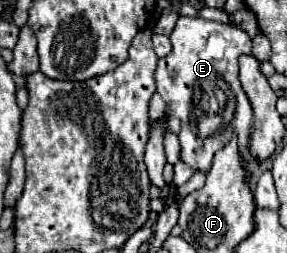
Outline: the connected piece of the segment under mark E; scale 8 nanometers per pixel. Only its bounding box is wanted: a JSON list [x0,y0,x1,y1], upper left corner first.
[157,17,253,173]

